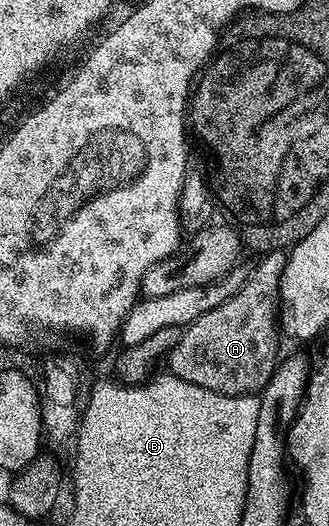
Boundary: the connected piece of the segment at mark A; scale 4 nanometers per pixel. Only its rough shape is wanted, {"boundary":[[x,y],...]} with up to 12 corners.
{"boundary":[[284,250],[185,327],[168,374],[260,392],[279,362]]}

